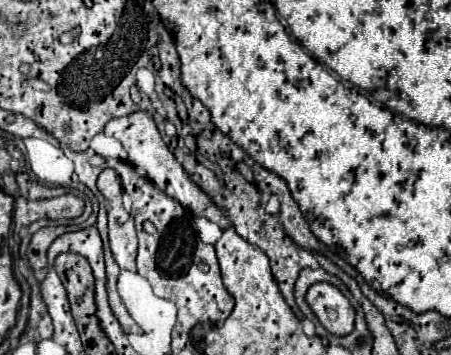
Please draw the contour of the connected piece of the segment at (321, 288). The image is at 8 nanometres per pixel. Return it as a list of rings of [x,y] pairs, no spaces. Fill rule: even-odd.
[[[328,282],[312,284],[306,292],[306,302],[330,334],[346,336],[354,330],[354,308],[336,286]]]

